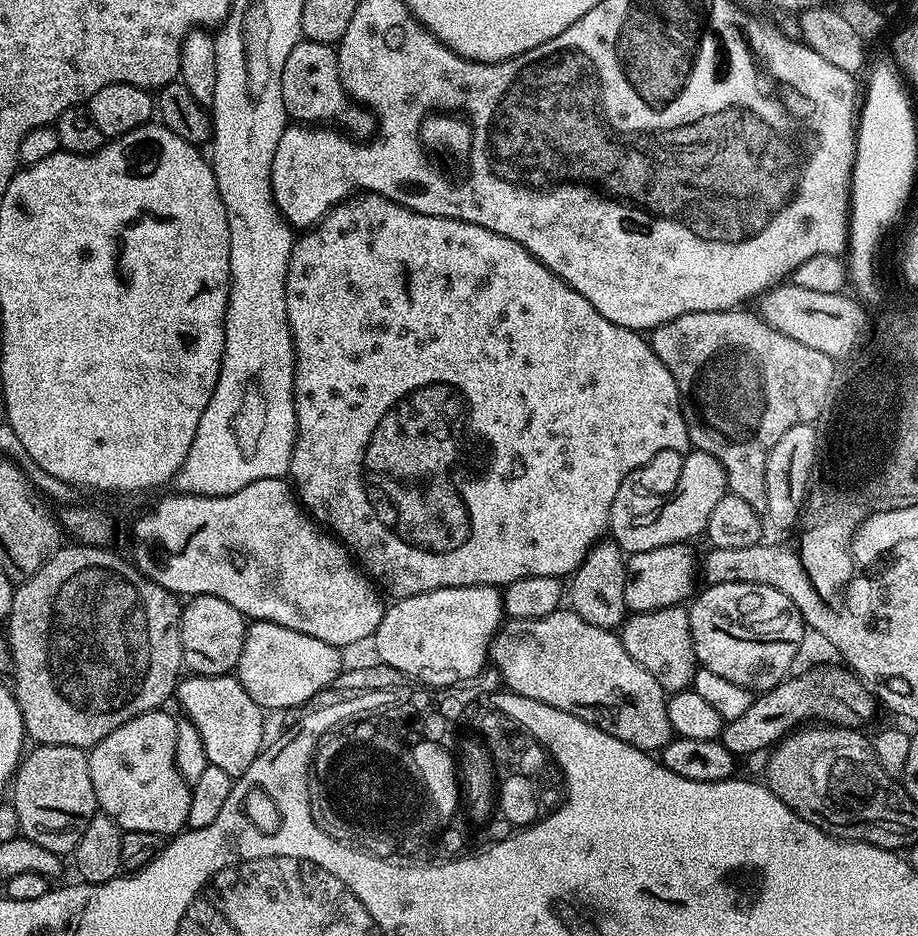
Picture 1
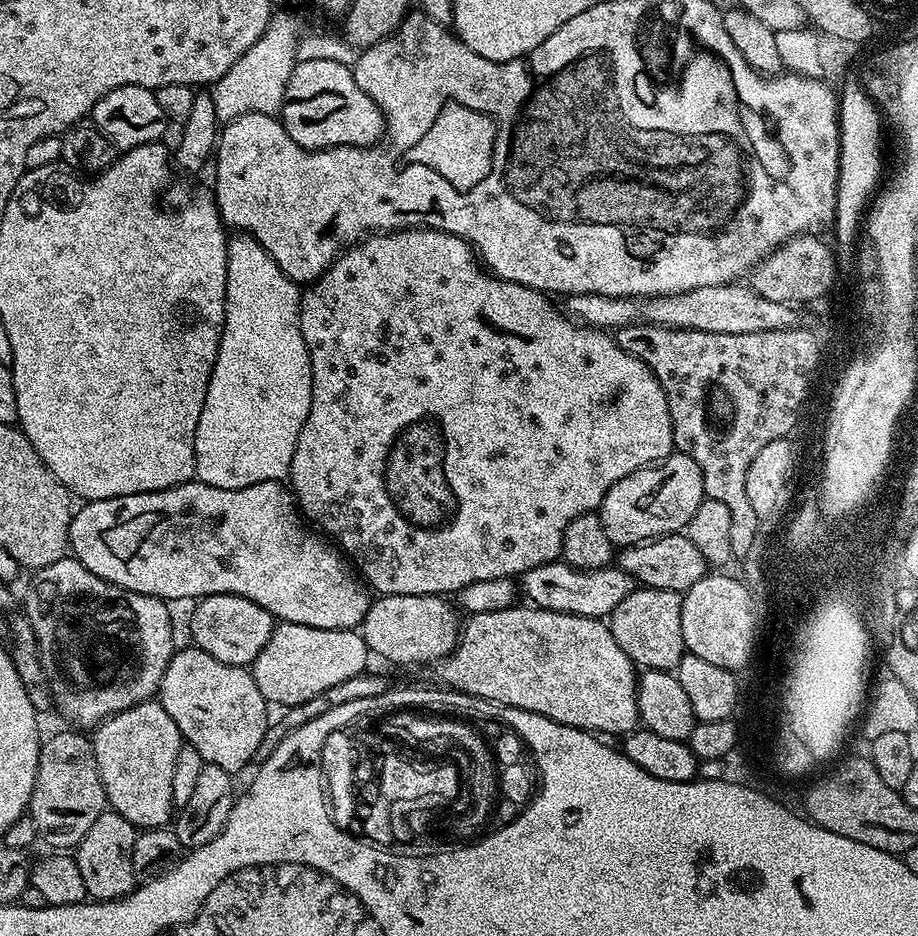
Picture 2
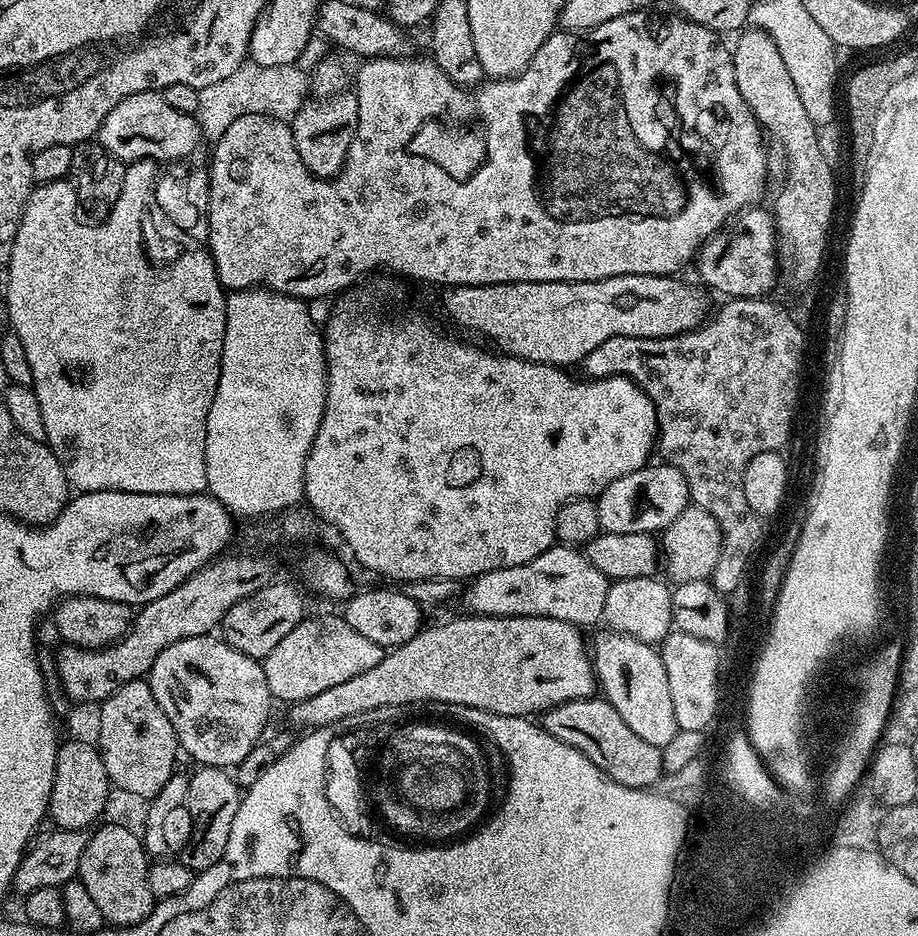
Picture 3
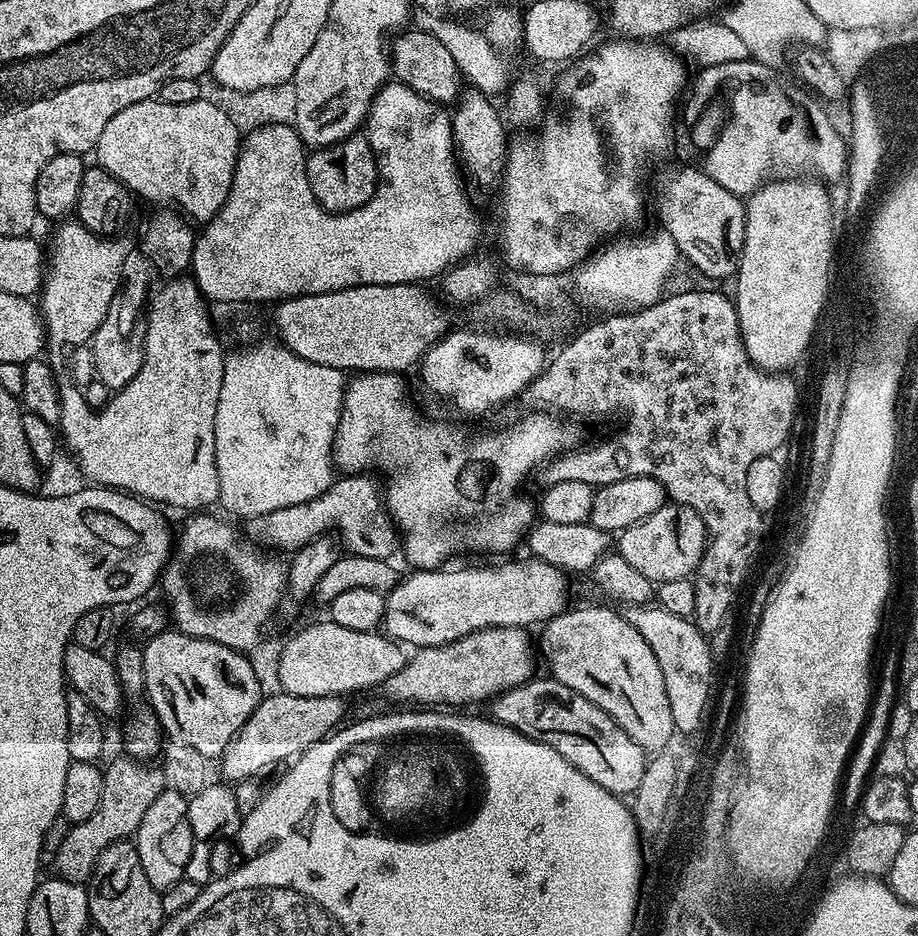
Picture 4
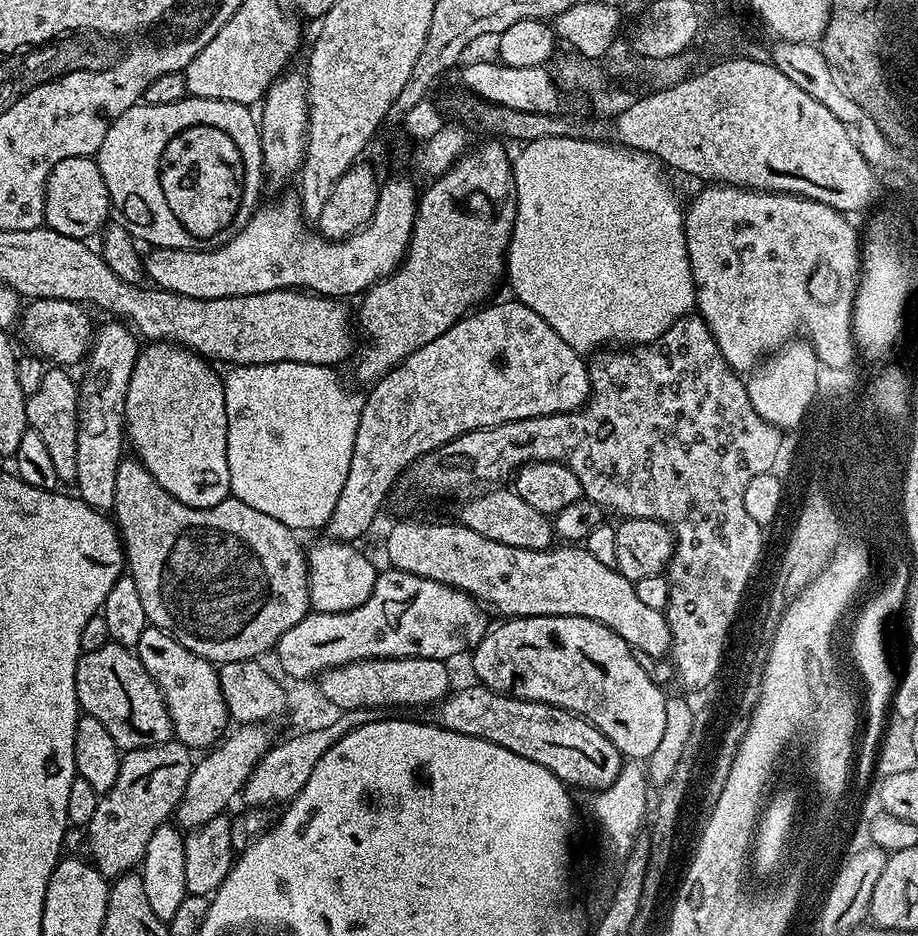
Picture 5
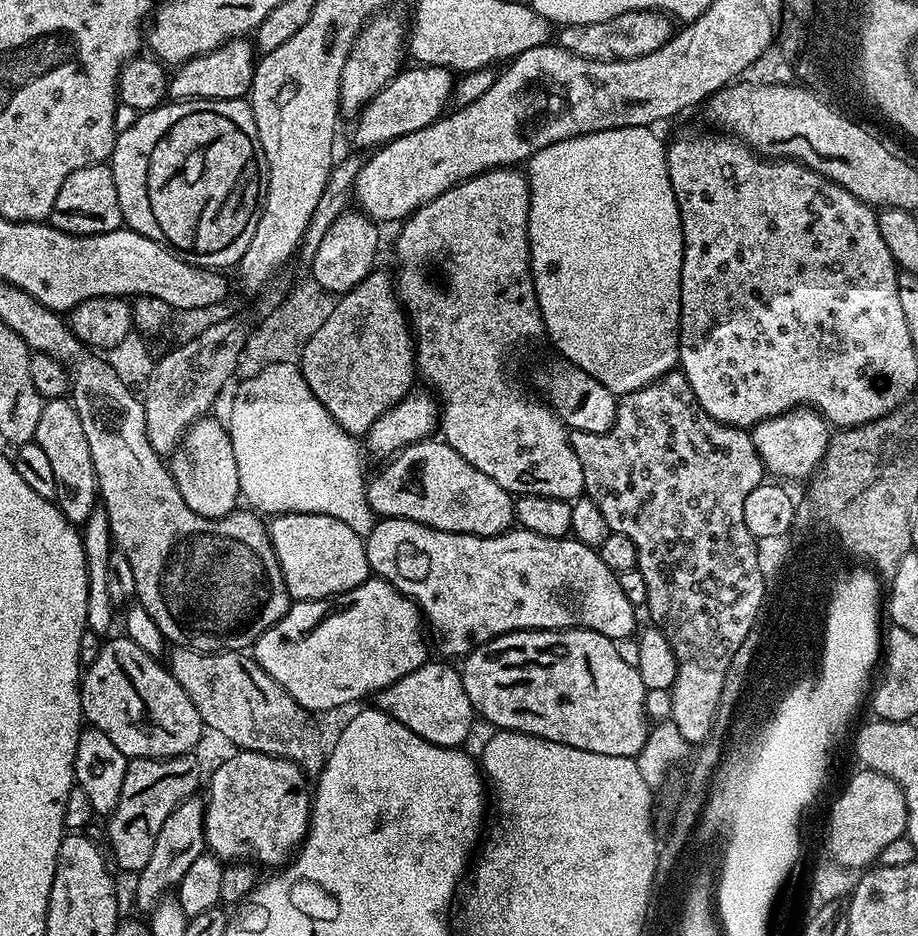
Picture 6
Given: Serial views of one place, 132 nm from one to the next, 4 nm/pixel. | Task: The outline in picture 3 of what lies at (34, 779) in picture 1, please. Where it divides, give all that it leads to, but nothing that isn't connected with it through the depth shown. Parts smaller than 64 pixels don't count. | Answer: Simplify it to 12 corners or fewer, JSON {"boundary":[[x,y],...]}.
{"boundary":[[97,745],[56,750],[48,816],[57,829],[91,829],[110,781]]}

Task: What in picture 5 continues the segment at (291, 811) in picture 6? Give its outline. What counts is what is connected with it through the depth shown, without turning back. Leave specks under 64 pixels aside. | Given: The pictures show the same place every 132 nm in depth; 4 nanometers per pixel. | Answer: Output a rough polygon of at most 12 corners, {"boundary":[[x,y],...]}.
{"boundary":[[382,708],[343,711],[326,730],[273,743],[244,784],[248,806],[287,805],[318,758]]}

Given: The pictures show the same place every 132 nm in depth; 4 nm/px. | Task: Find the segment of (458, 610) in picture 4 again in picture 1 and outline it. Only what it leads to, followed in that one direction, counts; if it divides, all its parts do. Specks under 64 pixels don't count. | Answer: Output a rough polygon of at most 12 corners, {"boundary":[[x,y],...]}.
{"boundary":[[688,542],[627,557],[629,613],[683,605],[698,584]]}

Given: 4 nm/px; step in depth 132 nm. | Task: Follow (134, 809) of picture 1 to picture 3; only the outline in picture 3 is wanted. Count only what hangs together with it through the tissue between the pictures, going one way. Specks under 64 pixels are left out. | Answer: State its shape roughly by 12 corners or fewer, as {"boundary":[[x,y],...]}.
{"boundary":[[144,678],[100,708],[111,787],[151,800],[177,771],[170,718]]}

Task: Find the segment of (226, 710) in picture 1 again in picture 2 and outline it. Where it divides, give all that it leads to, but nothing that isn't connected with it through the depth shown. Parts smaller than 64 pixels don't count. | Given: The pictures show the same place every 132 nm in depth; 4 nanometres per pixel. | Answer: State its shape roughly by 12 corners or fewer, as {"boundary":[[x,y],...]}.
{"boundary":[[173,651],[158,703],[204,763],[256,760],[270,705],[247,667]]}

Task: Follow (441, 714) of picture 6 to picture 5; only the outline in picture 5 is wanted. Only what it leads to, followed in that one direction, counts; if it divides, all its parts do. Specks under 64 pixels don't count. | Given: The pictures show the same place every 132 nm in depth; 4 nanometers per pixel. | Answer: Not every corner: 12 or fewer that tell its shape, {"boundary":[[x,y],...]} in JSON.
{"boundary":[[355,660],[319,673],[343,711],[435,705],[442,660]]}

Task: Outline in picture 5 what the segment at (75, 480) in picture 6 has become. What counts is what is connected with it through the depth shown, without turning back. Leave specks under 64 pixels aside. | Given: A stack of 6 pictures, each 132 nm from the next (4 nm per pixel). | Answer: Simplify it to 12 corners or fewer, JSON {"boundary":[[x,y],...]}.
{"boundary":[[45,371],[26,418],[61,482],[78,474],[78,398],[71,371]]}

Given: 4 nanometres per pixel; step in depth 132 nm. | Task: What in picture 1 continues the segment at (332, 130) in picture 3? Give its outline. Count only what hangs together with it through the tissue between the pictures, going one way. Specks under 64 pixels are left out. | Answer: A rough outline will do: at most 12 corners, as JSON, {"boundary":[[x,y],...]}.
{"boundary":[[301,39],[282,66],[282,102],[301,125],[376,135],[371,111],[348,112],[333,45]]}

